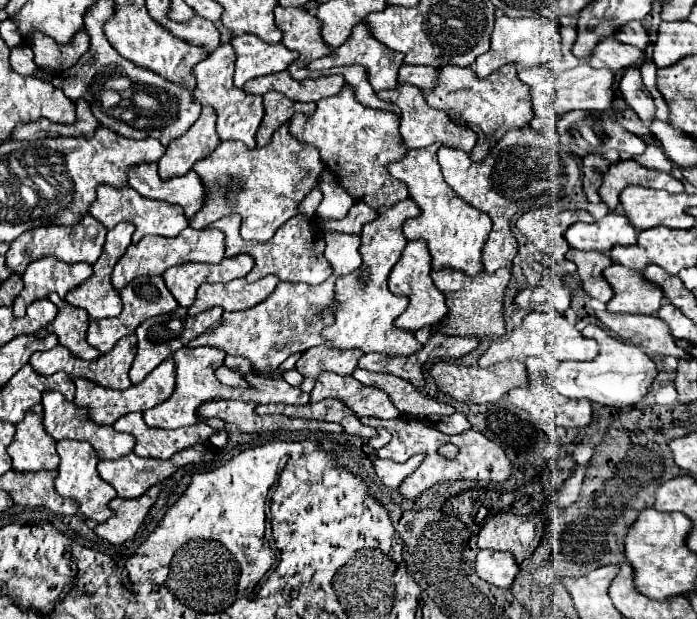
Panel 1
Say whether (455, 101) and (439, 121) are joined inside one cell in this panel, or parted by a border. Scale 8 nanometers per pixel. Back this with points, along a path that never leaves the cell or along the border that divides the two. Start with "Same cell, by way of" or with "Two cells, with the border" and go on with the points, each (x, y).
Two cells, with the border (425, 94), (426, 101), (430, 104), (430, 107), (444, 110), (450, 114), (454, 121), (470, 127), (472, 131), (478, 134), (478, 142), (469, 154)

